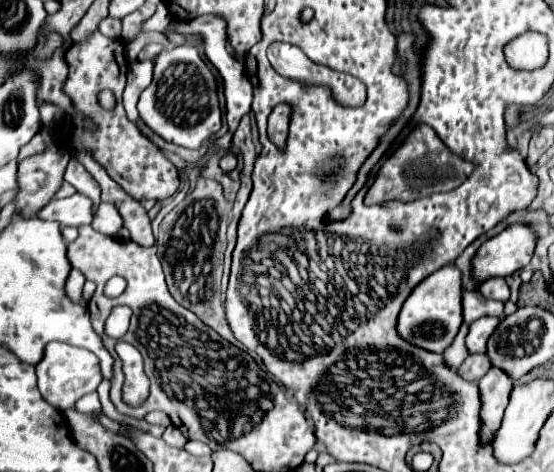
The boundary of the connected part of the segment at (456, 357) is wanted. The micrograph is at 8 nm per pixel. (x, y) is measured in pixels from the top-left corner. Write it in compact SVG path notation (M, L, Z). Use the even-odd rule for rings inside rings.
M465 323L465 325L461 327L461 331L457 333L455 341L451 343L451 347L443 353L443 355L445 355L445 363L447 363L449 367L459 367L459 365L465 361L465 357L469 355L467 347L465 347L465 337L467 337L467 331L469 331L469 325Z

